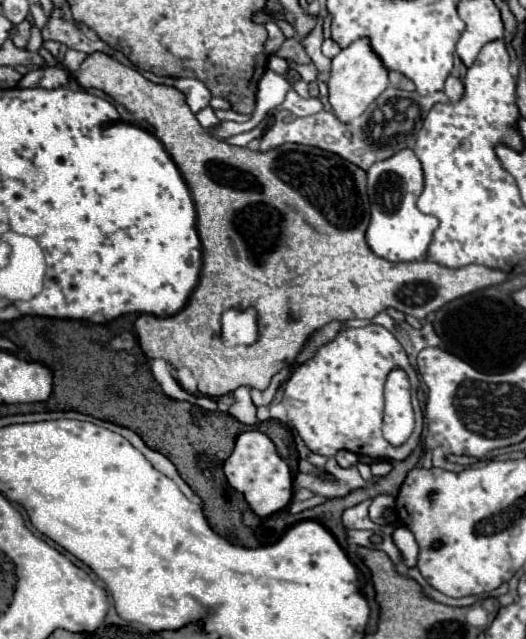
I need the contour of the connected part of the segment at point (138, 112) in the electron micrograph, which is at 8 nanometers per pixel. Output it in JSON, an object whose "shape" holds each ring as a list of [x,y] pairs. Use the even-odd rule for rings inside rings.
{"shape":[[[103,52],[89,54],[77,70],[77,84],[85,90],[97,88],[109,94],[117,104],[123,104],[139,126],[157,136],[173,162],[181,170],[197,208],[197,232],[203,244],[203,270],[195,292],[187,306],[171,318],[141,314],[135,322],[141,350],[147,358],[163,358],[175,368],[189,368],[199,382],[199,392],[207,396],[225,396],[239,386],[265,390],[273,374],[291,364],[301,352],[301,344],[331,320],[373,318],[387,308],[423,320],[443,304],[471,294],[475,290],[501,284],[507,274],[479,264],[449,270],[435,262],[387,262],[375,256],[367,242],[369,200],[365,190],[365,170],[345,158],[303,144],[285,144],[277,150],[253,152],[243,146],[233,146],[205,130],[189,110],[181,90],[167,84],[153,84],[135,68],[125,66]],[[289,210],[297,210],[301,224],[289,220]],[[229,306],[253,306],[261,318],[261,330],[253,346],[227,348],[221,342],[221,314]]]}

